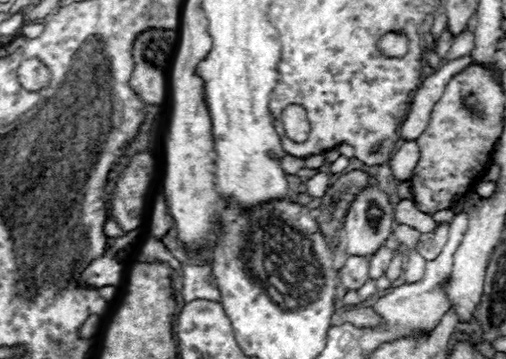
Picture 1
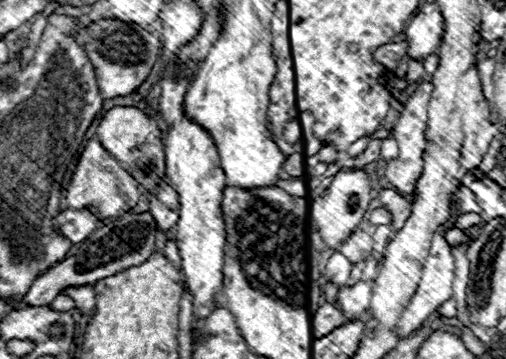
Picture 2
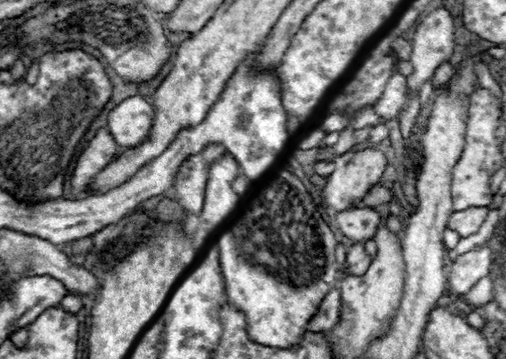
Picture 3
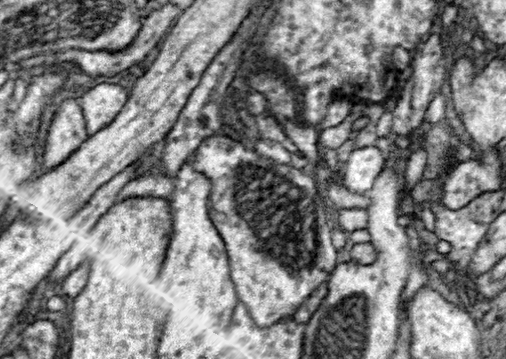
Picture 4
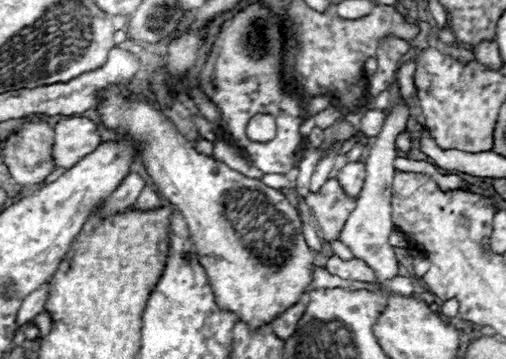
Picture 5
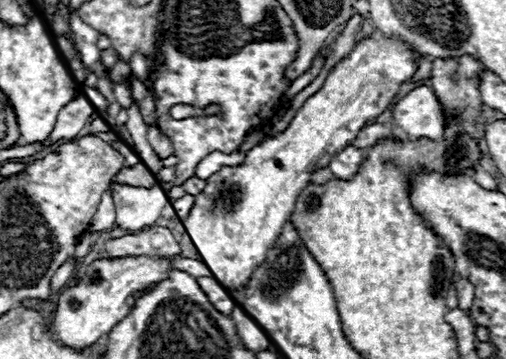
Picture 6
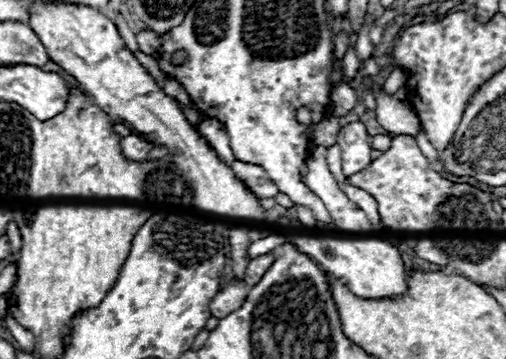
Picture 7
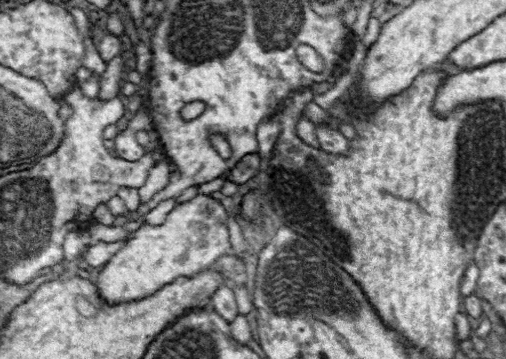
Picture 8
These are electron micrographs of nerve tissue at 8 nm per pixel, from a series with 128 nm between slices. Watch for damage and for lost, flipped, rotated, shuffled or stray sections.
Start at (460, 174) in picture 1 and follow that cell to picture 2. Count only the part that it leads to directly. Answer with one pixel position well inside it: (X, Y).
(402, 171)

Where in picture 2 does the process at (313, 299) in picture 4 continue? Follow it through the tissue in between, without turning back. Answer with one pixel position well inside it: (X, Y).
(327, 318)

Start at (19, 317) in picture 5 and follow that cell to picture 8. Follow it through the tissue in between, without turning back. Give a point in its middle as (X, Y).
(471, 304)

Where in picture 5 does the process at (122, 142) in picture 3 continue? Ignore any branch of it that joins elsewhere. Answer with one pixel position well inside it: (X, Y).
(73, 139)

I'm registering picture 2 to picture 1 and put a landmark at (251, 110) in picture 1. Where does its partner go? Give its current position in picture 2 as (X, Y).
(253, 119)

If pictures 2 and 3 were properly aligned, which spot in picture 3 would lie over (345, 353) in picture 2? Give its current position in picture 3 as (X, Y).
(365, 346)

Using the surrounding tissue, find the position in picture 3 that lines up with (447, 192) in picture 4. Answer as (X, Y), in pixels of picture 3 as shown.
(441, 188)

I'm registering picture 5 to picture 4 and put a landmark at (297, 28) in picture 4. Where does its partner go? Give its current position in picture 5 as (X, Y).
(277, 53)

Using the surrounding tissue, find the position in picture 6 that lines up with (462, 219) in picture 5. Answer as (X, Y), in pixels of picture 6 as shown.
(34, 198)

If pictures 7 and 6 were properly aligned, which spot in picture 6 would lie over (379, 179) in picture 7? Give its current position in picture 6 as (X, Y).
(109, 164)

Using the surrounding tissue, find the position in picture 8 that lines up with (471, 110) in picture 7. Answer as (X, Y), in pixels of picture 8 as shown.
(12, 97)

